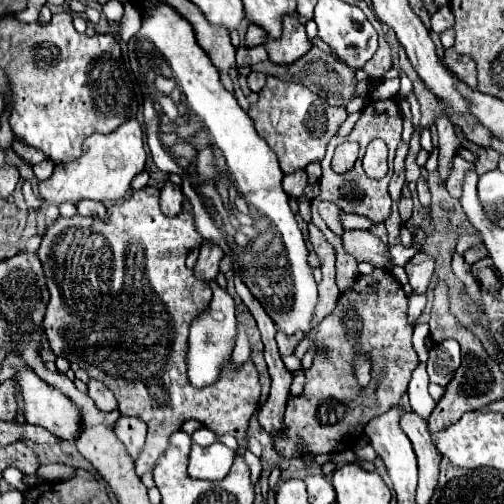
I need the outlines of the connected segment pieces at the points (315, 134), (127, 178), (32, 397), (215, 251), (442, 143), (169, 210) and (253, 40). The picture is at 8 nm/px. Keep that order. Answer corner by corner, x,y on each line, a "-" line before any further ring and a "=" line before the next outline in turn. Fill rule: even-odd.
269,76
267,86
259,92
259,102
251,106
249,116
255,122
257,134
267,140
277,154
283,174
291,174
297,168
305,168
309,162
323,160
325,146
335,136
339,124
345,122
347,110
329,106
327,100
311,92
305,84
293,84
=
131,118
121,124
117,130
109,134
91,134
85,142
85,154
77,160
55,164
55,170
49,180
39,182
39,192
45,204
61,204
61,202
79,202
83,198
89,200
119,200
131,188
133,178
145,168
145,148
143,148
143,130
141,124
=
19,368
15,374
15,382
19,386
19,396
23,400
23,416
27,424
41,426
57,438
65,438
65,440
75,438
75,428
79,428
75,420
79,420
79,412
75,412
75,404
71,404
67,396
63,396
57,388
49,388
49,384
43,384
43,380
39,380
39,376
31,372
31,368
=
205,242
201,246
201,254
199,254
199,260
195,264
195,276
203,278
207,282
213,280
219,272
219,262
221,262
223,256
225,256
225,252
217,244
=
437,120
437,132
439,132
439,172
441,178
447,178
451,158
455,156
455,150
461,146
457,134
453,132
453,126
449,120
=
165,182
165,186
161,188
161,210
167,216
177,216
181,212
181,204
183,204
181,188
175,186
173,182
=
249,24
247,38
245,38
247,46
259,46
259,44
265,42
265,38
267,38
267,32
265,32
263,28
259,28
259,26
255,26
255,24

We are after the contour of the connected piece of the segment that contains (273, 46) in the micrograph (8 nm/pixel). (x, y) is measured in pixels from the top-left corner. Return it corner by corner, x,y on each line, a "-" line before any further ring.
293,14
283,16
283,34
281,38
267,38
265,42
269,60
275,64
291,64
293,60
301,58
309,48
311,42
305,34
305,26

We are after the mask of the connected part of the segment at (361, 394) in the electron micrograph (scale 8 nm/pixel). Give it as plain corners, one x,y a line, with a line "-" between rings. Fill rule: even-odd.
375,268
371,274
357,276
351,282
351,286
339,294
333,312
325,316
317,328
315,340
319,340
317,342
319,352
313,358
313,366
305,370
305,378
307,378
305,390
303,394
287,402
285,420
283,420
285,422
283,436
279,436
279,432
275,434
273,446
281,458
301,458
303,452
305,454
327,454
327,452
335,454
341,450
351,450
361,440
365,424
373,416
383,414
387,408
391,408
391,404
397,404
401,400
401,396
407,392
413,370
419,366
419,356
411,342
415,324
409,324
407,304
409,300
401,284
397,284
397,280
393,278
389,270
381,270
381,268
-
355,354
365,354
371,358
371,382
367,388
361,388
353,374
-
299,440
303,440
303,446
305,446
303,452
299,450

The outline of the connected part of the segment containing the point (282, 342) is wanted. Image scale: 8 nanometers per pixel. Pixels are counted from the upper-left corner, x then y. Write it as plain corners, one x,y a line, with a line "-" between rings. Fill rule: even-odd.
277,332
279,354
281,354
281,356
285,356
285,354
293,354
293,350
295,350
295,346
297,346
299,340
303,340
303,336
299,336
299,332
293,334
293,336
283,336
283,332

